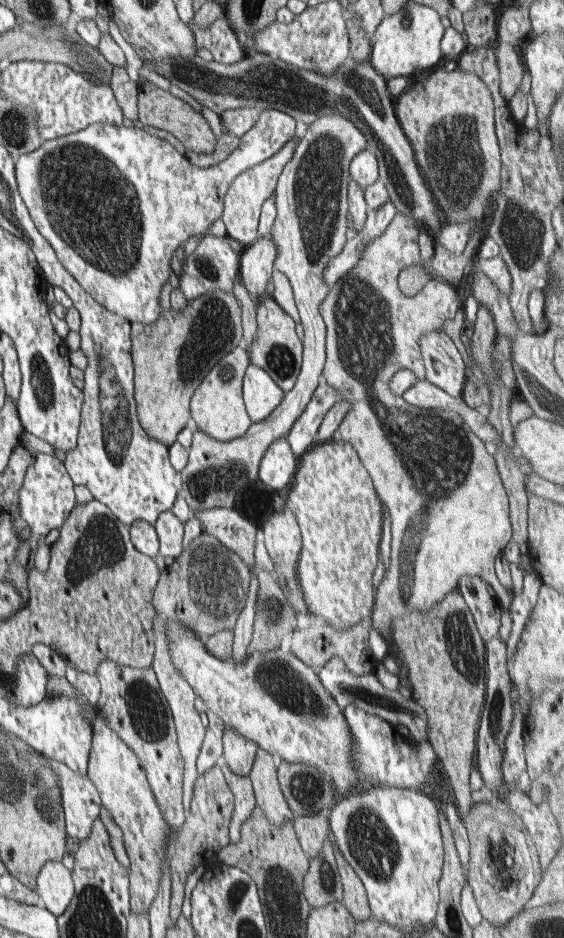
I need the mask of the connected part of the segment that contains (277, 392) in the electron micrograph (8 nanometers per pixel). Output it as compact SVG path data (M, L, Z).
M250 364L243 377L243 402L251 421L257 423L267 419L281 404L284 391L258 366Z

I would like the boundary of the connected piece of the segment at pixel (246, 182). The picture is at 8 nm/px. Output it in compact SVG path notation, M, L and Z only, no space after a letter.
M294 136L274 156L243 170L231 182L224 199L221 218L226 225L227 236L241 242L244 248L255 243L258 237L257 228L262 205L273 196L273 192L277 188L278 179L281 178L281 172L284 170L286 163L289 163L293 159L299 139L298 136Z

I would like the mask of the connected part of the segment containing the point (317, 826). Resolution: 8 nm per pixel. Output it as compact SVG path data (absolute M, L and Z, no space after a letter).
M324 813L312 816L293 816L292 824L300 845L309 858L322 852L324 841L331 837L329 819L324 817Z

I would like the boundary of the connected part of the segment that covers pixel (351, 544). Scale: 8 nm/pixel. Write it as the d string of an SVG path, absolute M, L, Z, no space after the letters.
M333 438L313 444L298 459L286 501L301 530L302 546L297 560L297 582L304 594L307 610L314 621L323 620L335 630L350 628L362 619L370 619L376 589L372 576L378 566L379 544L383 535L383 502L354 449L349 442L335 441Z

